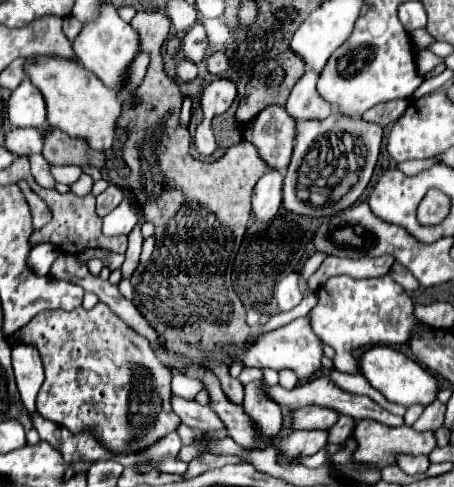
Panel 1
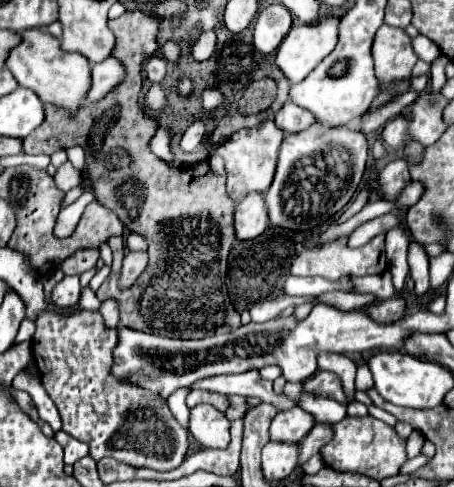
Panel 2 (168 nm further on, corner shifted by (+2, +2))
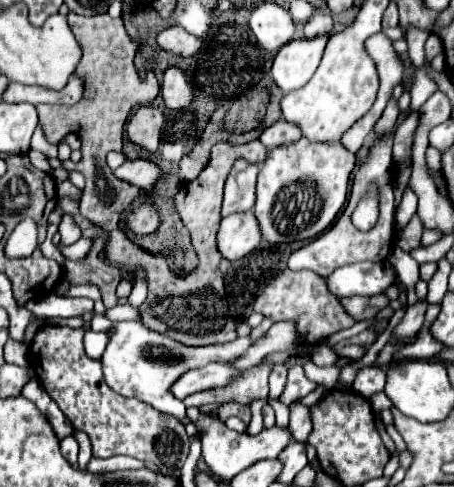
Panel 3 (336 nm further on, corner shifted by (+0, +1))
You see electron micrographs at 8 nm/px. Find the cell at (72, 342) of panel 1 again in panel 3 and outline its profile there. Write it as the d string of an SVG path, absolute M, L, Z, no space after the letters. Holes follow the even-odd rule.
M42 325L30 345L30 365L36 371L36 377L40 379L46 393L58 403L58 407L70 419L70 423L78 431L88 433L94 457L102 459L114 455L150 457L152 451L156 453L156 447L188 449L190 437L186 435L184 425L176 417L160 413L138 399L126 399L114 393L104 383L100 361L86 357L82 339L84 339L82 329Z

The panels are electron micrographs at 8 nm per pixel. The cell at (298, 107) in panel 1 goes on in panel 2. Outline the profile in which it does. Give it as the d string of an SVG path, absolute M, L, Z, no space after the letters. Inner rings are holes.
M288 100L278 112L276 112L276 118L274 118L276 126L282 128L286 134L292 134L292 132L300 132L308 126L312 126L316 122L316 118L312 116L312 112L300 108L298 104L292 104L292 100Z

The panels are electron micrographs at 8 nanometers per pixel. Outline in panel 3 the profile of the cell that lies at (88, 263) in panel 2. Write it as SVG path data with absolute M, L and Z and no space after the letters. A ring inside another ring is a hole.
M62 215L60 225L58 225L58 233L62 235L62 245L72 245L80 239L80 229L70 215Z

